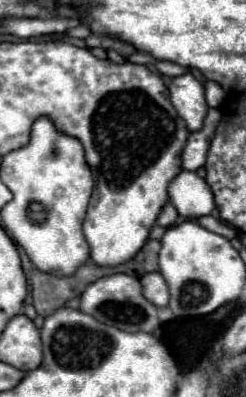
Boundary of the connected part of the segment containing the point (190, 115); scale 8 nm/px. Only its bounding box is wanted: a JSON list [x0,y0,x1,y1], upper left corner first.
[169,74,207,132]

